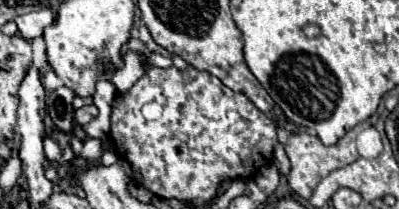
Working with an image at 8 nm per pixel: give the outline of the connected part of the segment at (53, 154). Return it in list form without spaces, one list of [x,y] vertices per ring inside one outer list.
[[[44,138],[44,150],[46,150],[46,158],[52,162],[52,166],[58,166],[60,148],[56,148],[56,144],[50,138]]]

